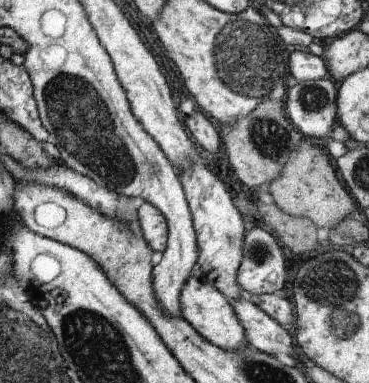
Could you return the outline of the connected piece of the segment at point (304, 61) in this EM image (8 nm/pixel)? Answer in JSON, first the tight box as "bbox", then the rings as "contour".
{"bbox":[288,51,332,81],"contour":[[[293,51],[288,55],[289,72],[298,81],[332,79],[322,57],[309,51]]]}

